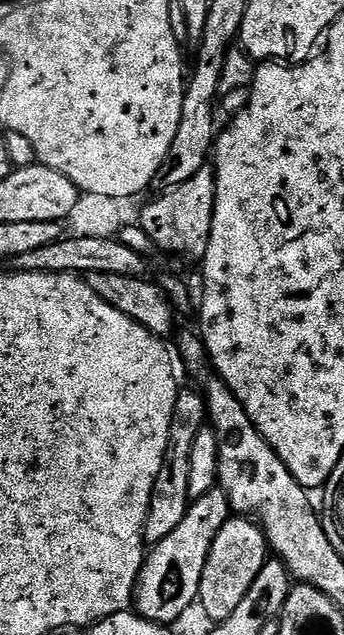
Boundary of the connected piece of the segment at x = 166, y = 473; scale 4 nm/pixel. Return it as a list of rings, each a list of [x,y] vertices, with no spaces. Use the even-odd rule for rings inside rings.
[[[182,388],[175,399],[175,415],[171,415],[171,435],[169,446],[163,459],[163,467],[159,467],[159,479],[155,479],[155,487],[151,491],[151,503],[147,511],[145,524],[145,540],[150,546],[158,545],[179,523],[183,523],[183,515],[189,510],[189,476],[191,475],[191,443],[195,443],[195,435],[206,428],[205,395],[200,388]]]

